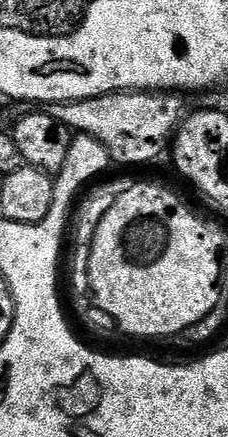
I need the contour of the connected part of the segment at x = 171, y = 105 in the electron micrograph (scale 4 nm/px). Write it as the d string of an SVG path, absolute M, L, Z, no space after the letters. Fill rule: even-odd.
M123 91L120 93L105 93L99 97L89 97L83 101L64 101L49 106L48 112L52 119L64 123L75 134L92 137L104 143L111 162L117 165L146 165L154 161L162 152L167 152L175 129L181 123L188 106L181 101L174 91Z

